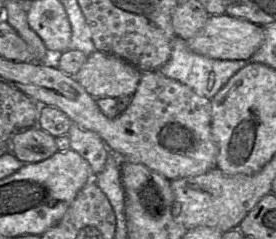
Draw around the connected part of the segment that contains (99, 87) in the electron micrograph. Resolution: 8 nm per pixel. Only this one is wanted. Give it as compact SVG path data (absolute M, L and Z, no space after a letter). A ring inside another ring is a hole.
M95 51L73 78L94 98L132 97L142 72L113 54Z

